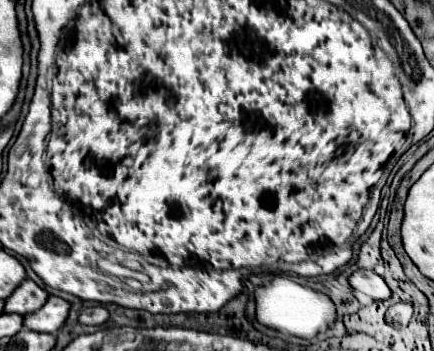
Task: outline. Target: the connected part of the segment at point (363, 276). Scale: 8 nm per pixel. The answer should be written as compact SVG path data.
M356 269L350 277L350 287L354 291L360 291L360 293L366 293L368 297L376 299L376 301L384 301L392 295L392 291L384 285L384 279L380 275L376 275L374 271L370 269Z

